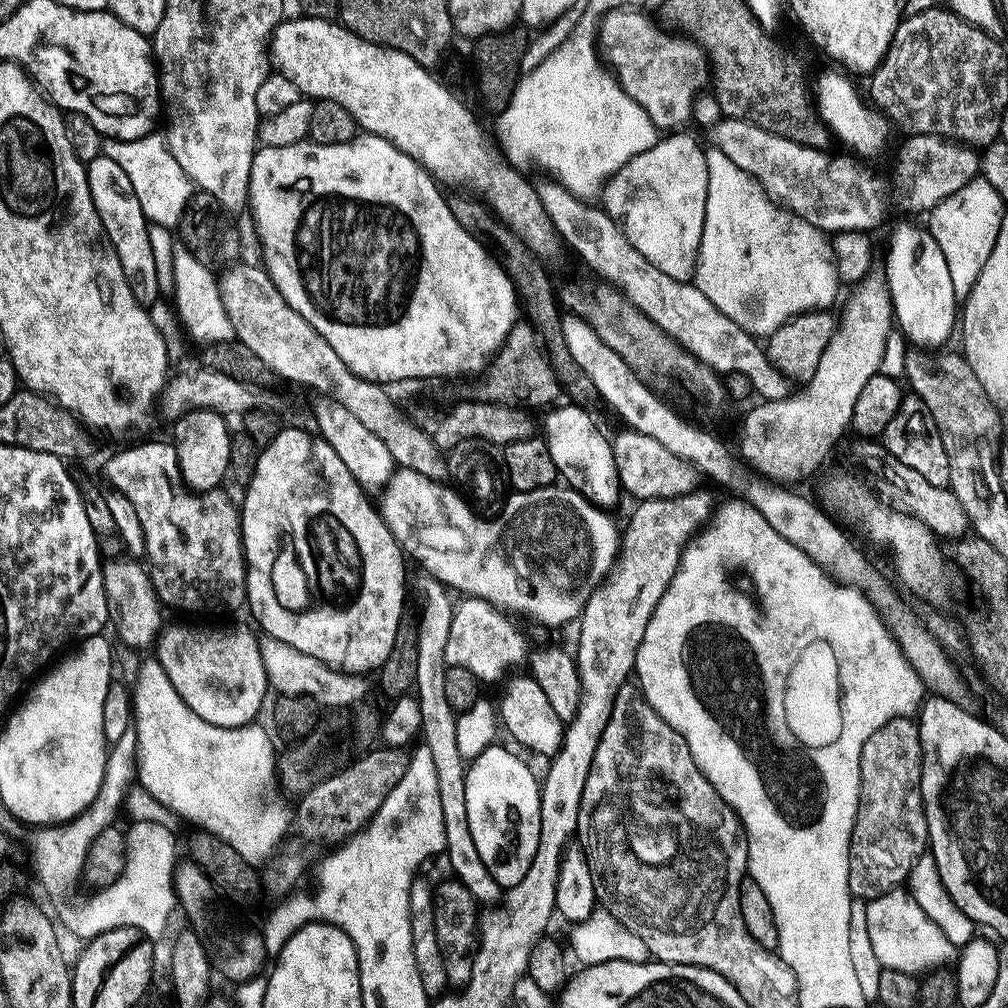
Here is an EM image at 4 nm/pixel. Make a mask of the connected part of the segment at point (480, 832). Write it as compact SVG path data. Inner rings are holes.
M493 746L488 748L467 765L468 777L464 780L464 814L474 846L488 873L504 890L515 888L525 883L524 875L531 873L532 863L539 848L540 832L540 793L541 785L536 776L508 748Z

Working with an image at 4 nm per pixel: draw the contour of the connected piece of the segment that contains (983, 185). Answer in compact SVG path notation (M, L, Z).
M982 178L966 182L962 190L954 190L950 198L938 202L938 206L931 209L929 216L932 217L926 221L926 227L932 233L934 242L938 242L938 250L942 250L942 258L946 258L946 267L950 270L950 283L954 286L957 301L963 302L968 299L978 274L982 272L982 266L986 264L986 258L990 258L990 250L994 250L994 242L998 238L998 230L1002 226L1002 218L1005 214L1005 200L998 194L998 190L994 190L994 186L990 186L990 182Z

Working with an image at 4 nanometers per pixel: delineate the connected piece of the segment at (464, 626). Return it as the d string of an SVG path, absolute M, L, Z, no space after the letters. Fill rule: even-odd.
M464 598L461 601L452 610L450 636L446 638L443 663L468 667L480 682L498 679L504 668L514 664L523 665L526 660L524 636L508 621L511 619L486 600Z

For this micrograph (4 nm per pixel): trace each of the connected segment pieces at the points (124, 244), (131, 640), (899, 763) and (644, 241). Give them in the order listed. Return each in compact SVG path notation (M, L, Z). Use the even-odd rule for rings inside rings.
M97 154L92 161L87 161L86 167L98 218L102 218L102 226L118 254L118 262L122 262L122 274L126 274L126 282L137 302L152 306L160 292L160 268L156 265L156 252L152 249L152 236L148 233L150 221L144 216L142 206L138 206L138 194L134 194L134 186L126 170L122 170L122 166L109 156Z
M108 558L102 564L110 620L113 625L116 623L116 632L126 647L151 649L162 631L165 613L156 596L149 569L136 560L124 559Z
M894 714L866 742L860 759L860 797L856 807L856 824L848 847L848 889L853 897L873 900L892 892L907 881L910 870L928 848L928 823L920 793L922 778L922 742L920 725L912 716Z
M668 134L657 139L650 150L642 150L630 162L620 165L613 176L602 185L602 207L610 219L626 234L630 246L653 264L669 281L684 280L696 271L696 253L700 250L700 239L706 218L706 194L708 175L706 174L705 149L692 136Z

